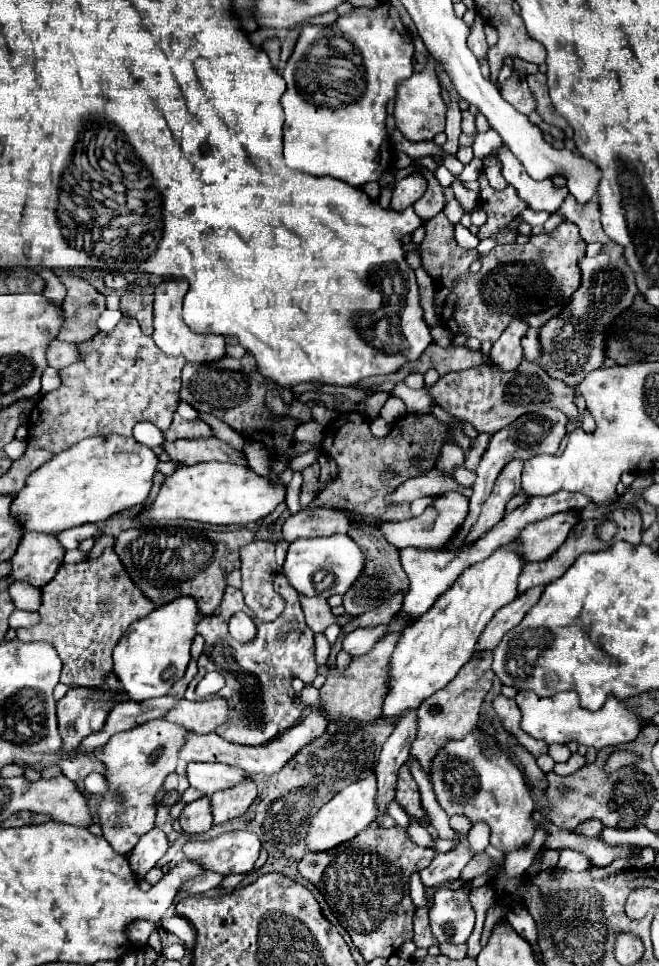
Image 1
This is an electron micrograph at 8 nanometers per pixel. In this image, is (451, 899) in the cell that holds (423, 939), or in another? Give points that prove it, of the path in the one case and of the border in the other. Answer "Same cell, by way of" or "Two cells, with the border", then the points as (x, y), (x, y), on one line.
Two cells, with the border (429, 906), (428, 915), (430, 918), (433, 936), (435, 936), (435, 938), (439, 941), (440, 944)

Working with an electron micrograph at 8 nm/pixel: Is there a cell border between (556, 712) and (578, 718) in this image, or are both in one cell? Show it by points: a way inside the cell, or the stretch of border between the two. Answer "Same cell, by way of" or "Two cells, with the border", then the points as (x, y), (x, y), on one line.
Same cell, by way of (565, 725)

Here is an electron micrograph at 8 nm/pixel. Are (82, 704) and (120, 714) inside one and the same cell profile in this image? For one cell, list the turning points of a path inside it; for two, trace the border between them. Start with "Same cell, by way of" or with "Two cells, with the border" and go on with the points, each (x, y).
Two cells, with the border (77, 749), (77, 746), (87, 736), (103, 728), (103, 724), (105, 724), (105, 720), (117, 700)

